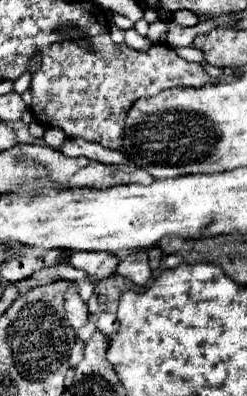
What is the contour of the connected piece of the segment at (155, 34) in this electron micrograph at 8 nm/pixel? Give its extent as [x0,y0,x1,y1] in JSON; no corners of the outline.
[148,20,168,44]

